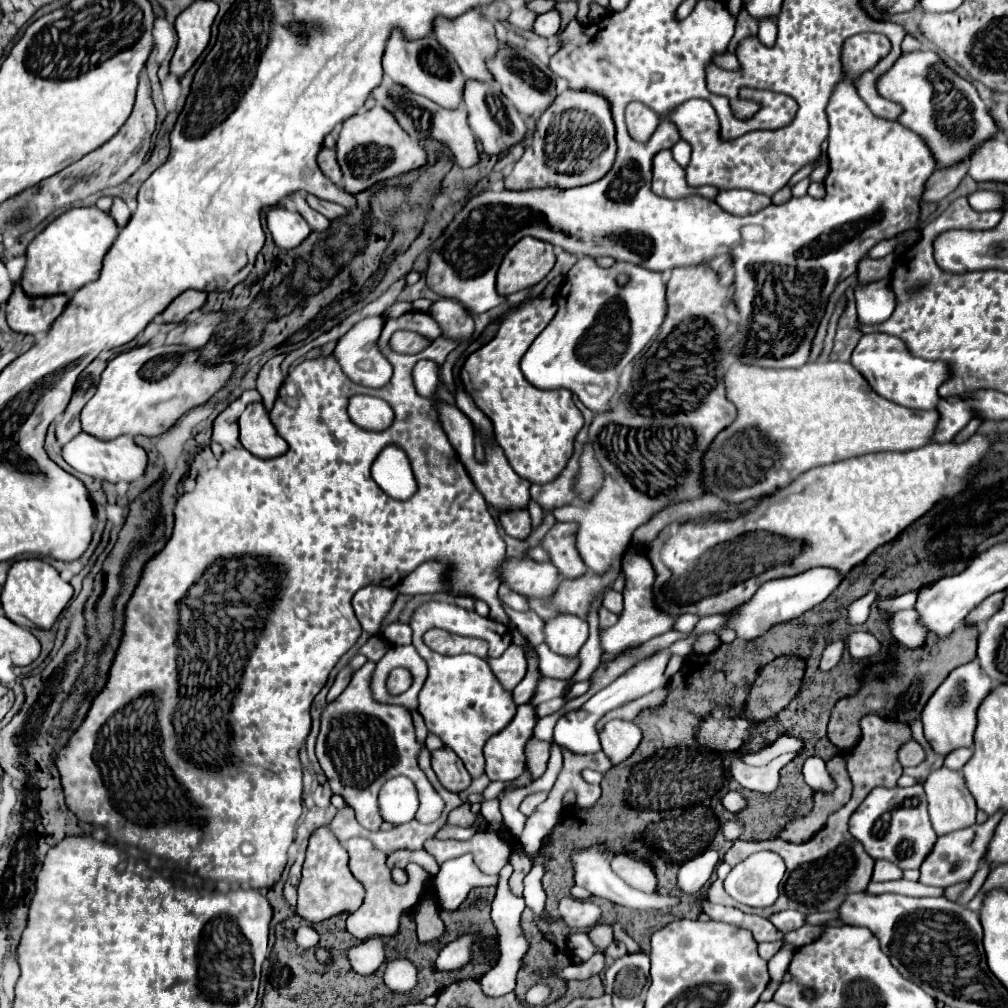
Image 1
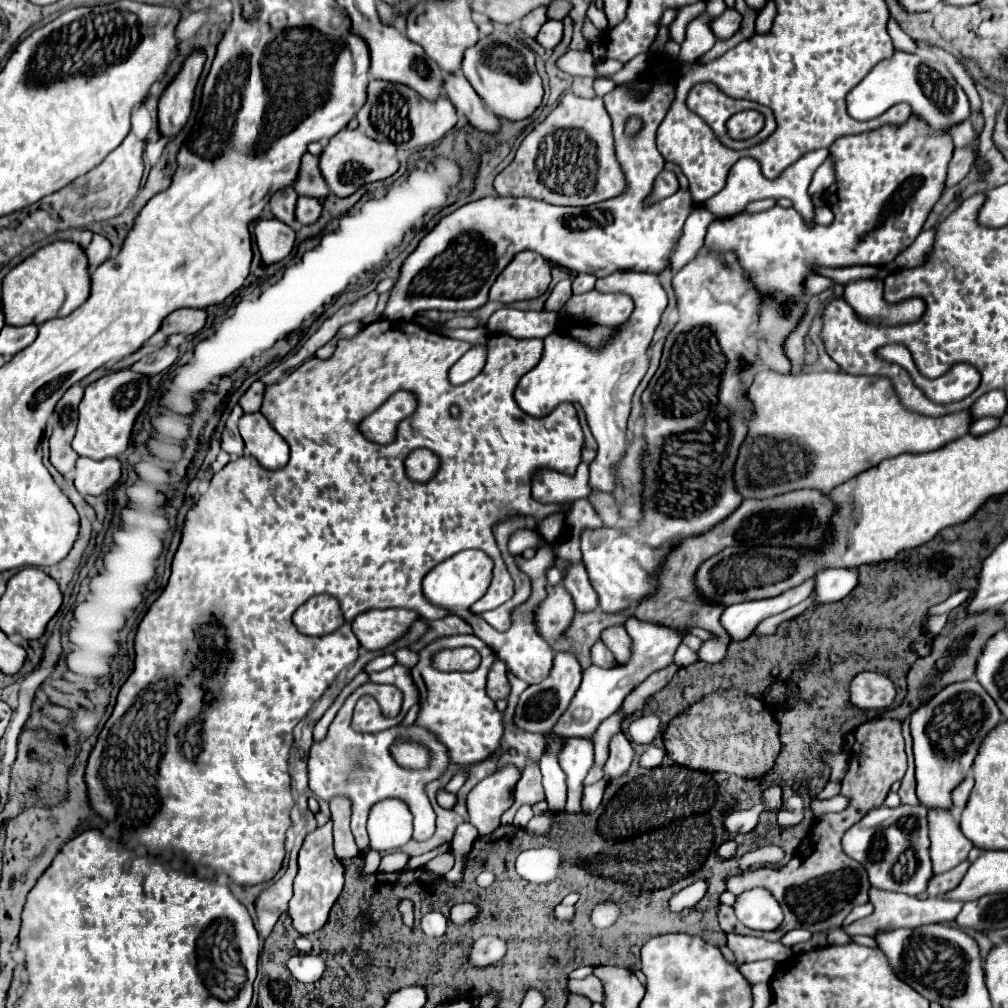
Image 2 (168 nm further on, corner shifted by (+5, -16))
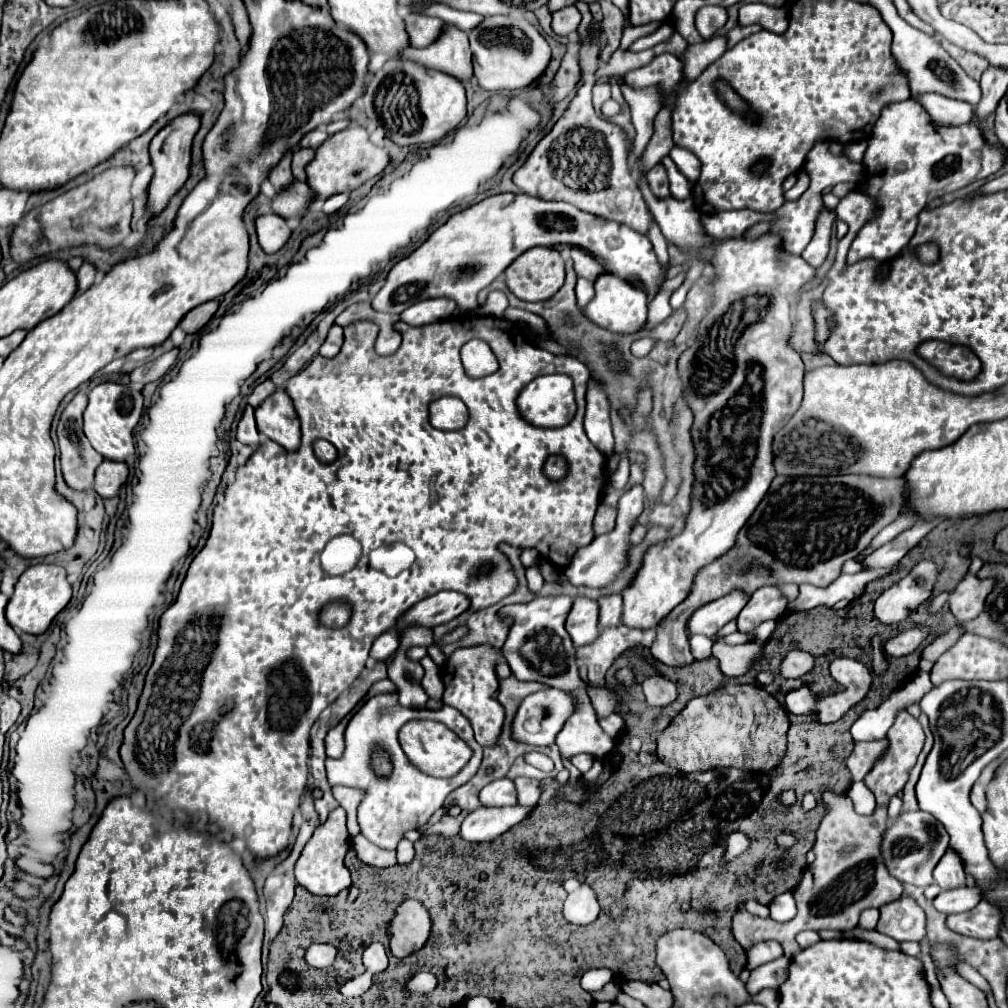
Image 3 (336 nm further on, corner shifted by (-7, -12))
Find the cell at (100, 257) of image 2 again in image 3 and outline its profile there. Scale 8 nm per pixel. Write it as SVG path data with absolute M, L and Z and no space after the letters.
M83 264L79 270L77 270L77 294L85 292L87 288L93 286L93 282L97 280L97 272L91 264Z

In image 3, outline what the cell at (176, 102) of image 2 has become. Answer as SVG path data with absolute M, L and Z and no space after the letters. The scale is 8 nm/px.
M191 112L191 114L183 114L183 116L175 118L151 140L149 154L151 154L151 164L153 164L153 178L147 188L147 212L151 218L161 214L167 208L171 196L185 184L185 180L189 176L191 140L197 134L197 130L199 130L199 114Z

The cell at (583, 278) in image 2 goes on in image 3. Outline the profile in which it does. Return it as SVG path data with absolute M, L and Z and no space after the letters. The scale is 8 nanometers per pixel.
M579 278L577 286L575 286L575 294L577 294L577 308L583 310L593 300L593 296L595 296L593 282L585 280L585 278Z

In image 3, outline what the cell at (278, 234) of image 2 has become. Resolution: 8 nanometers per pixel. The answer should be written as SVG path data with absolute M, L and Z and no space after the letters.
M269 212L261 214L255 218L255 230L257 230L257 240L259 246L265 252L277 252L279 248L285 246L285 242L291 236L291 230L285 224L285 218Z

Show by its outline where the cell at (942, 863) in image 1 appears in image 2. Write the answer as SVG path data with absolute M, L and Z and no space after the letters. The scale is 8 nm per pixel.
M963 860L959 866L947 870L947 872L941 872L941 874L933 874L933 878L929 880L929 886L927 886L927 894L929 896L943 896L947 892L951 892L953 888L959 886L959 882L963 880L967 868L971 866L969 860Z

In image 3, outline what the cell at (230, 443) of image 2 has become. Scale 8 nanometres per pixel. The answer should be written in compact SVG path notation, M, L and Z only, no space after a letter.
M247 406L243 418L239 420L237 426L237 440L249 446L259 446L259 432L257 432L257 424L255 424L255 416L253 416L253 408Z

